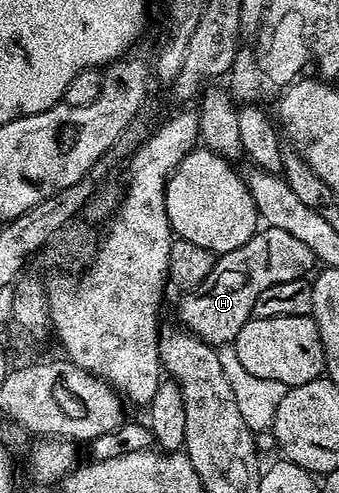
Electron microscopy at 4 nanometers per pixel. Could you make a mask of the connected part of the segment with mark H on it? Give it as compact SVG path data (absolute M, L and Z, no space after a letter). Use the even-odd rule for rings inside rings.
M266 226L259 229L257 234L253 234L248 244L240 244L240 248L232 252L217 255L212 272L208 272L208 276L194 290L187 290L181 295L182 303L178 306L178 318L182 322L179 323L212 347L221 348L233 343L240 328L244 328L244 324L252 317L256 299L260 297L260 292L264 292L264 288L272 288L272 284L284 284L284 280L306 278L315 266L316 259L312 248L307 248L301 240L296 240L296 236L291 236L280 228Z

